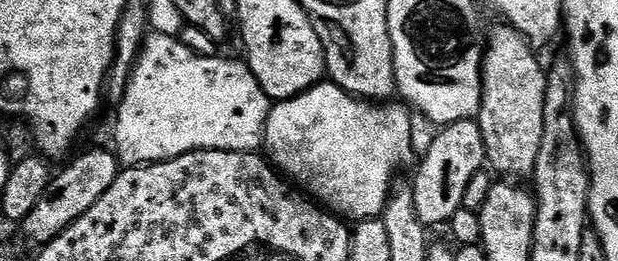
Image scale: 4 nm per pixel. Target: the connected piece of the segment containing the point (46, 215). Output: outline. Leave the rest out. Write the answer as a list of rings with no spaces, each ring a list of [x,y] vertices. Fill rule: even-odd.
[[[90,150],[79,158],[71,157],[65,163],[66,170],[59,174],[57,171],[51,177],[44,196],[40,196],[40,204],[36,204],[36,208],[32,208],[32,212],[28,212],[28,216],[20,223],[24,237],[31,238],[37,244],[50,242],[63,234],[73,222],[80,220],[80,216],[84,216],[84,212],[88,212],[88,208],[92,208],[92,204],[96,204],[96,200],[100,200],[108,188],[112,188],[112,180],[116,180],[120,173],[120,163],[117,153],[107,150]]]

